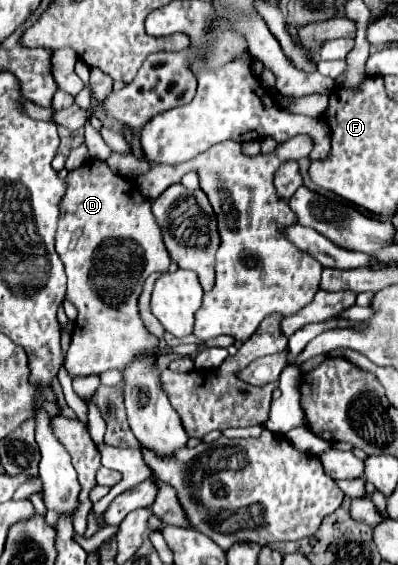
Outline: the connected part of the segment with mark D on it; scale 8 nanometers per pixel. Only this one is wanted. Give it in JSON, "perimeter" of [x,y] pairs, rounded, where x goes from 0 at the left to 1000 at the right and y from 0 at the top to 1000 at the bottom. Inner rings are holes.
{"perimeter":[[[244,281],[214,285],[198,299],[178,303],[163,320],[168,320],[168,342],[158,352],[163,384],[143,402],[138,441],[168,483],[168,529],[198,550],[178,593],[163,650],[178,660],[178,667],[244,664],[274,653],[309,657],[314,724],[329,763],[364,791],[394,798],[399,805],[430,805],[440,795],[470,784],[470,770],[450,731],[435,727],[435,717],[425,713],[425,703],[405,685],[405,660],[389,628],[399,614],[399,596],[369,586],[349,550],[349,522],[359,515],[364,494],[384,483],[405,483],[405,480],[415,483],[430,465],[425,448],[405,423],[405,405],[379,377],[379,356],[354,345],[349,331],[334,320],[284,306],[264,285],[244,285]]]}

